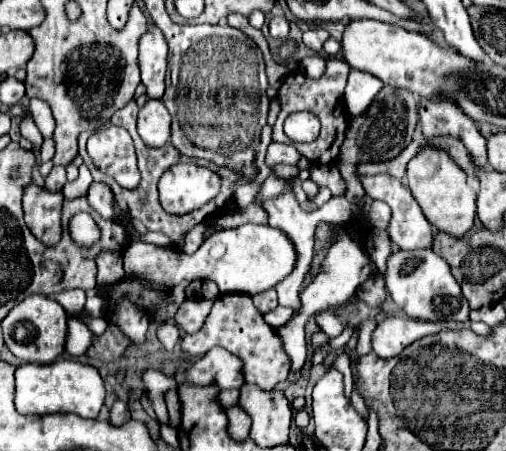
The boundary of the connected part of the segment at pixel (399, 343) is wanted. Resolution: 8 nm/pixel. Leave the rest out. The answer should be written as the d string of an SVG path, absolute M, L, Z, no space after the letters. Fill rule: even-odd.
M385 317L373 331L373 351L383 357L397 357L405 347L427 335L441 331L439 323L427 322L409 317ZM379 341L379 343L377 343Z

